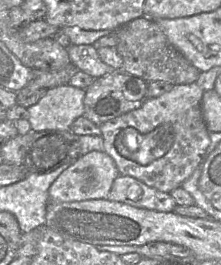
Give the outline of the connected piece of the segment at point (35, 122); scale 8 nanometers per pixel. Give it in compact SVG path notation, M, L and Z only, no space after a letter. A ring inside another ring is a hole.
M70 84L48 89L36 104L27 108L31 129L70 130L74 120L84 115L84 96L85 90Z

